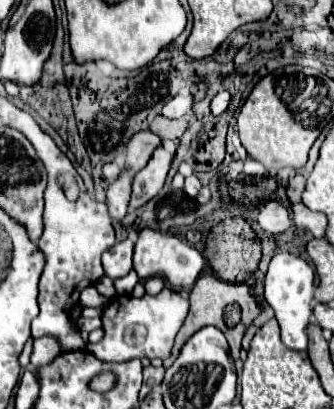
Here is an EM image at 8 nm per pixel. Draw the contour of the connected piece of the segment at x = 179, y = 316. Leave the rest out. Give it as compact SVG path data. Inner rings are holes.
M165 286L157 296L115 296L103 310L103 340L89 344L87 350L103 362L127 362L133 358L165 358L171 352L177 330L181 328L189 310L189 300L181 298L177 290Z

